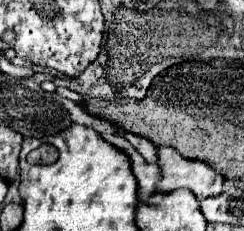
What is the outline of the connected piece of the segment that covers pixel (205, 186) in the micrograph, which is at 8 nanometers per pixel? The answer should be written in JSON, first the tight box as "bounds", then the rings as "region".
{"bounds":[156,146,224,200],"region":[[[158,146],[156,154],[160,168],[160,184],[156,184],[156,192],[188,188],[198,200],[218,196],[222,192],[224,178],[210,166],[200,164],[198,160],[184,160],[170,146]]]}

